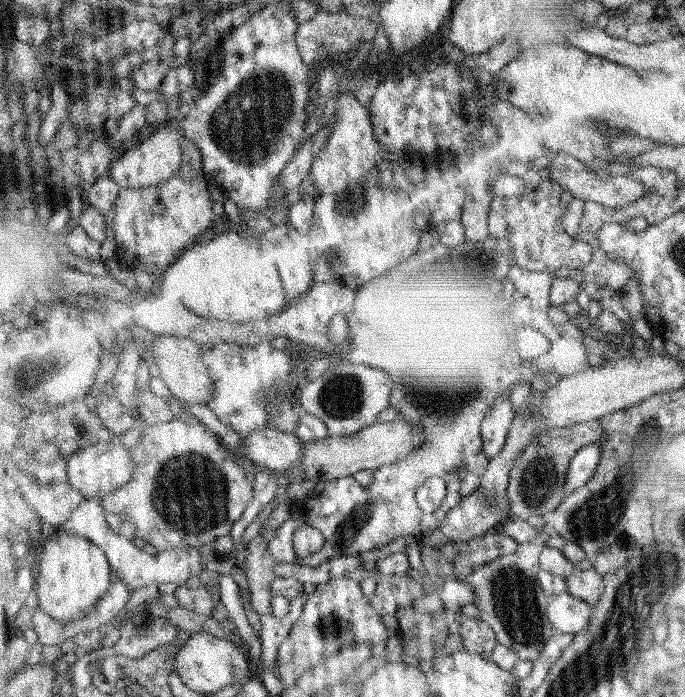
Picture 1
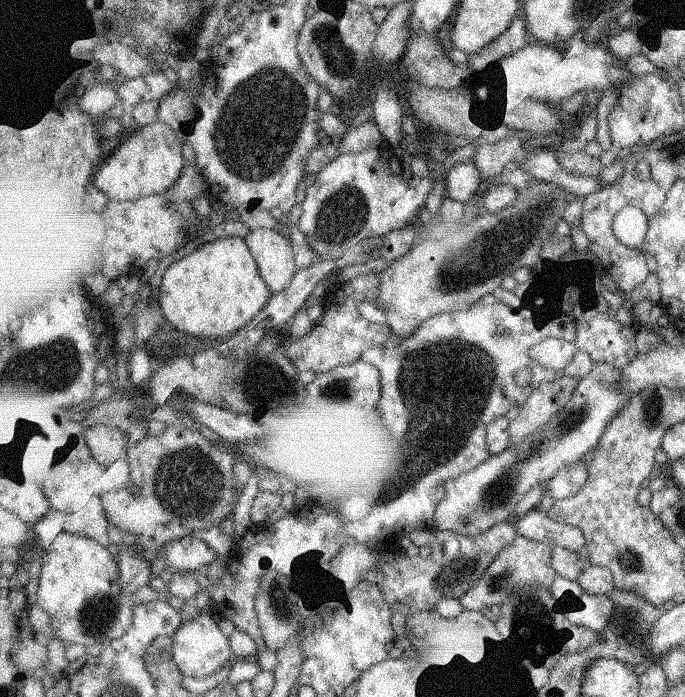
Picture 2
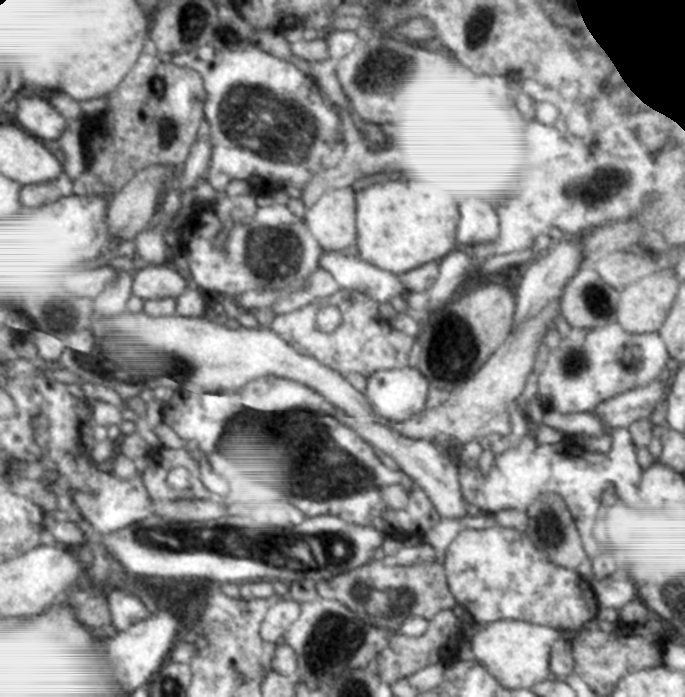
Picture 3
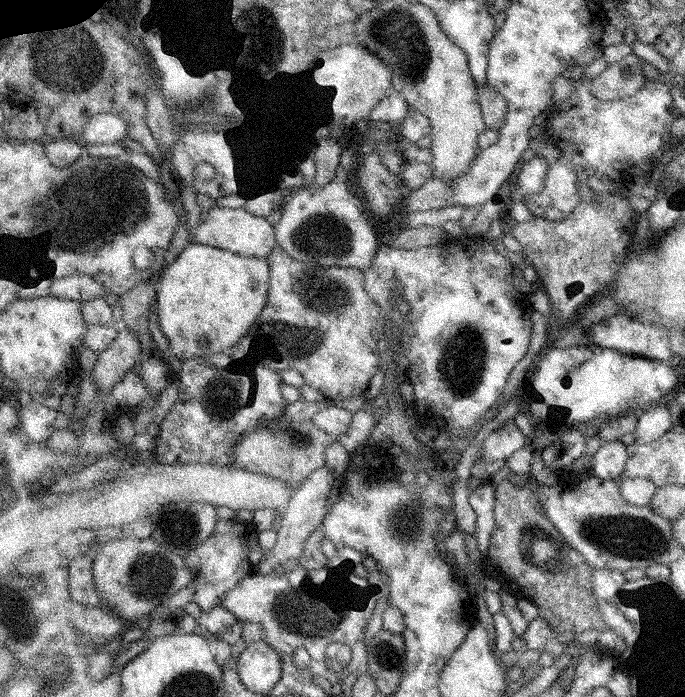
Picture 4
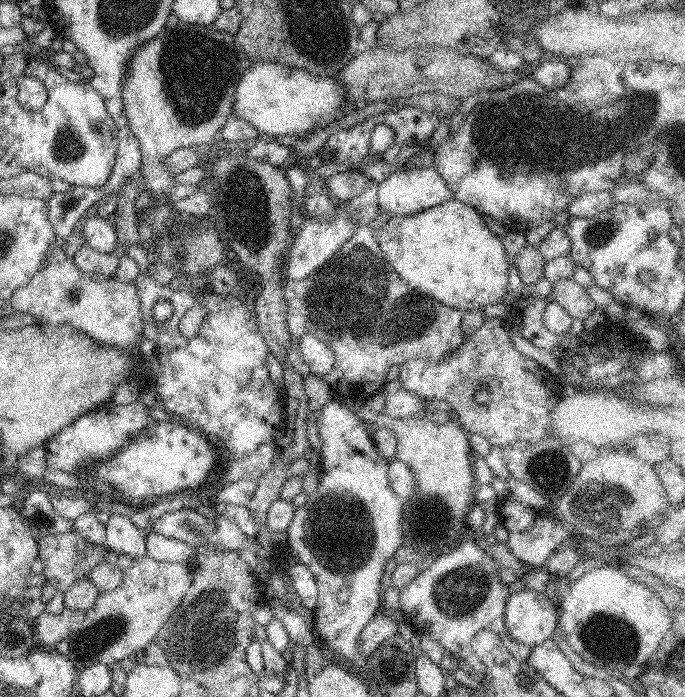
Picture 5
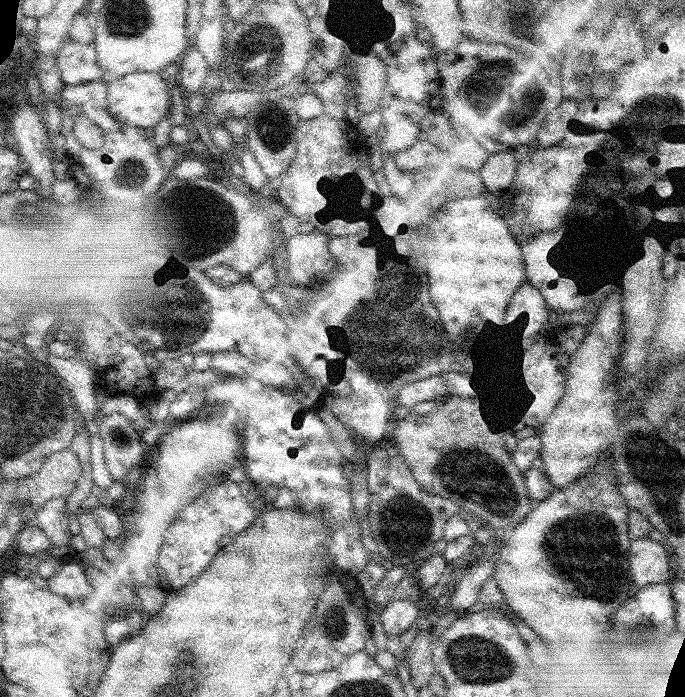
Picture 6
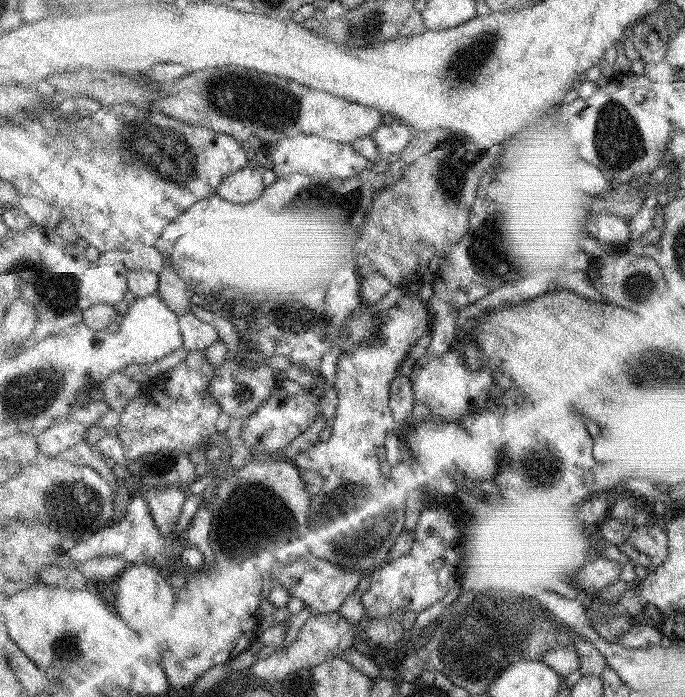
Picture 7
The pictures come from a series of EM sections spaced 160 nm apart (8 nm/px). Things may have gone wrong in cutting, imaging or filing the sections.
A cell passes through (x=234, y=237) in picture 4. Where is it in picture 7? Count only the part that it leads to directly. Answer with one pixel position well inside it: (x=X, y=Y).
(x=247, y=185)

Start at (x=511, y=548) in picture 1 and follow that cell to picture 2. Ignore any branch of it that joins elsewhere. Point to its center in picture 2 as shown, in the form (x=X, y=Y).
(x=411, y=584)

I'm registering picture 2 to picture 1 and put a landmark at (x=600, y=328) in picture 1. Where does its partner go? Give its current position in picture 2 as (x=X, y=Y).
(x=603, y=321)

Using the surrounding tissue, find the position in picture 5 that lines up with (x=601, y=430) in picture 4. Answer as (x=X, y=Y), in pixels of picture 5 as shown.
(x=122, y=507)

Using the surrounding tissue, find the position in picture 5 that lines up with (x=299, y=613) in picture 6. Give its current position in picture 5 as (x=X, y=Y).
(x=67, y=324)

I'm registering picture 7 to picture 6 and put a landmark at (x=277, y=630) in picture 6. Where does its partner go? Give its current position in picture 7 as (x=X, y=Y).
(x=656, y=330)

